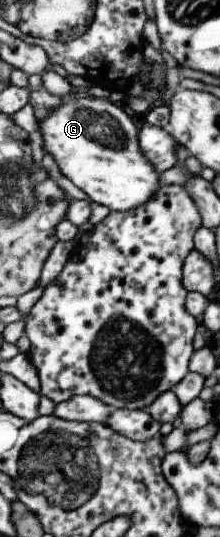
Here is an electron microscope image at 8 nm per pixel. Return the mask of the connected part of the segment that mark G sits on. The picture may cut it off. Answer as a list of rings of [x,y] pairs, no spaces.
[[[88,95],[74,99],[67,99],[64,96],[62,103],[56,109],[48,111],[48,115],[44,115],[42,121],[35,121],[35,125],[42,135],[44,153],[48,153],[60,173],[94,203],[108,207],[109,211],[122,213],[144,205],[156,195],[160,175],[150,165],[150,161],[140,153],[137,121],[133,120],[133,116],[129,115],[119,103],[112,103],[105,95],[100,98]]]

